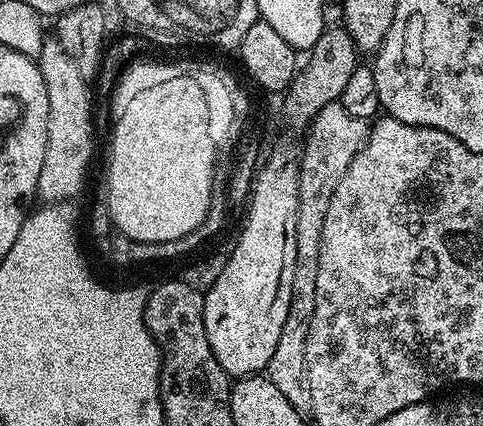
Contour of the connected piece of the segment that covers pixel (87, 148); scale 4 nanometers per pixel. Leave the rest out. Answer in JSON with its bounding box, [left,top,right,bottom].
[35,38,94,202]

